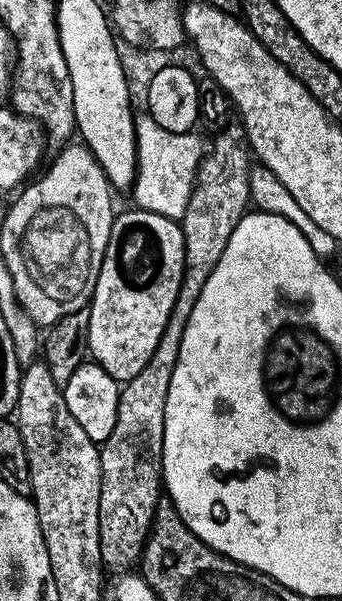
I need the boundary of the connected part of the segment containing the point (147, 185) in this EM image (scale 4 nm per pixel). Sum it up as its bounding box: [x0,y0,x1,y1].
[130,114,206,221]

